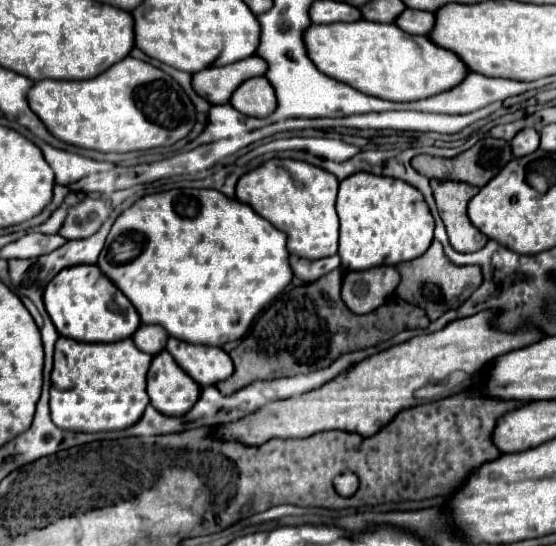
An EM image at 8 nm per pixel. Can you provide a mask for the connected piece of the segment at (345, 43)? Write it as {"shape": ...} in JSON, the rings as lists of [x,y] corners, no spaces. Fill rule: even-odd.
{"shape":[[[364,19],[352,25],[310,25],[302,39],[318,71],[388,101],[416,101],[448,91],[468,73],[466,65],[452,51],[434,45],[428,37],[404,33],[396,25]]]}

